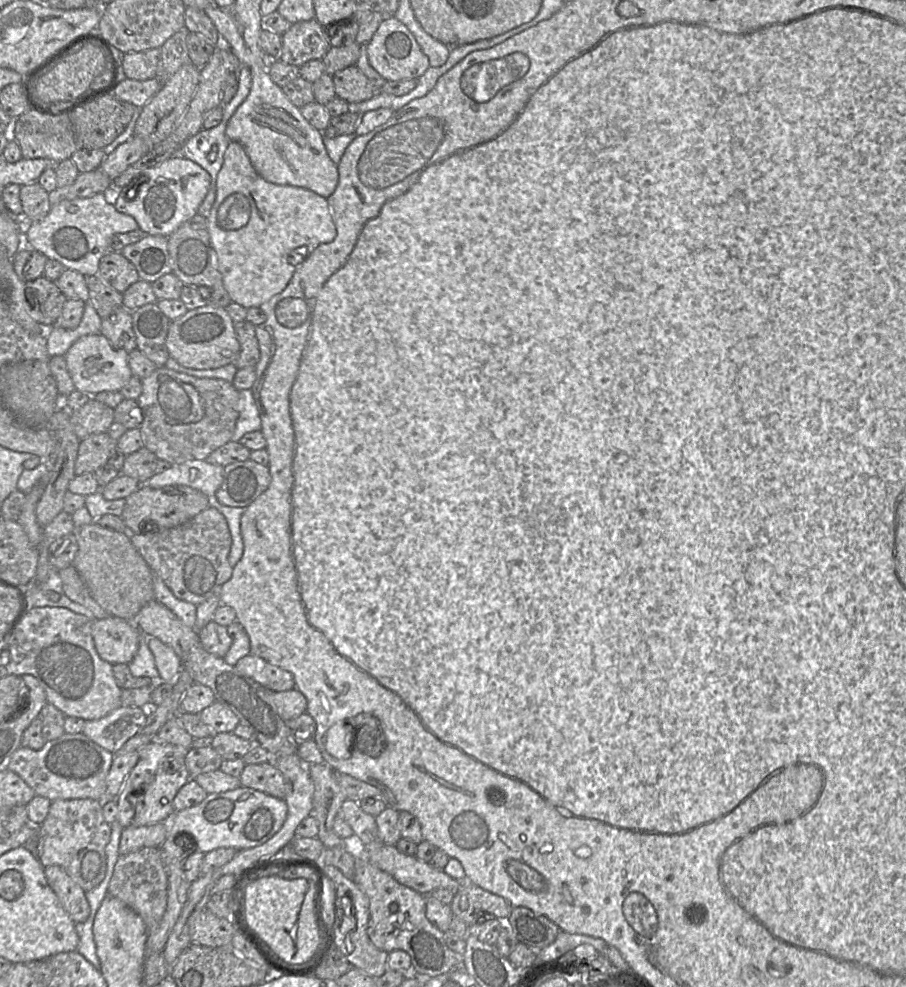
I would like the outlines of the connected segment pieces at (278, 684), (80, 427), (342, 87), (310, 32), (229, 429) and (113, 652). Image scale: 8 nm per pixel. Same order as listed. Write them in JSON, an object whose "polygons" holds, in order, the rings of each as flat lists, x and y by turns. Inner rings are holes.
{"polygons":[[[248,654,240,658,234,666,244,675,272,691,281,692,295,689,294,677,289,671,256,655]],[[90,399,79,409,71,411,70,422,80,440,91,434,107,433,114,422,114,409]],[[354,65,332,75,336,96,348,104,372,98,376,92,369,79]],[[315,19,291,24,281,39,280,61,295,67,310,60,321,60,331,47,328,30]],[[165,366,142,379,142,393,136,402,143,414,139,429,144,447,160,460,171,464,205,460,213,451,231,441,239,418,239,391,232,383,221,379,197,378]],[[110,615,93,619,92,636,97,653,111,664,129,664,141,641,141,631,126,619]]]}

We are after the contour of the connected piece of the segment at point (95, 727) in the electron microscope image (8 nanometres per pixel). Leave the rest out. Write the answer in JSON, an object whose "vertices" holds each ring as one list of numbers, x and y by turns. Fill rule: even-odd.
{"vertices":[[121,706,100,719,85,721,82,733,116,754,130,738,141,731,146,716,146,709,141,707]]}

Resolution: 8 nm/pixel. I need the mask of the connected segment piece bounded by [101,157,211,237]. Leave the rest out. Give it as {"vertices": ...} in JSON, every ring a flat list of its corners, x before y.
{"vertices":[[170,157,162,163,145,170,140,177,134,177,122,190,107,188,104,192,108,202,124,214,132,216,139,228,151,235,169,236,183,222,197,214,198,208,211,186,211,176,200,165,187,158]]}

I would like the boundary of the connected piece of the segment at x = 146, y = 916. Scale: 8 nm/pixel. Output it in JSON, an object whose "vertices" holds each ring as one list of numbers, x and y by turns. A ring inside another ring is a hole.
{"vertices":[[159,847,142,848,120,855,108,886,108,894,123,901,143,919,148,933,159,926,167,908,168,873]]}

